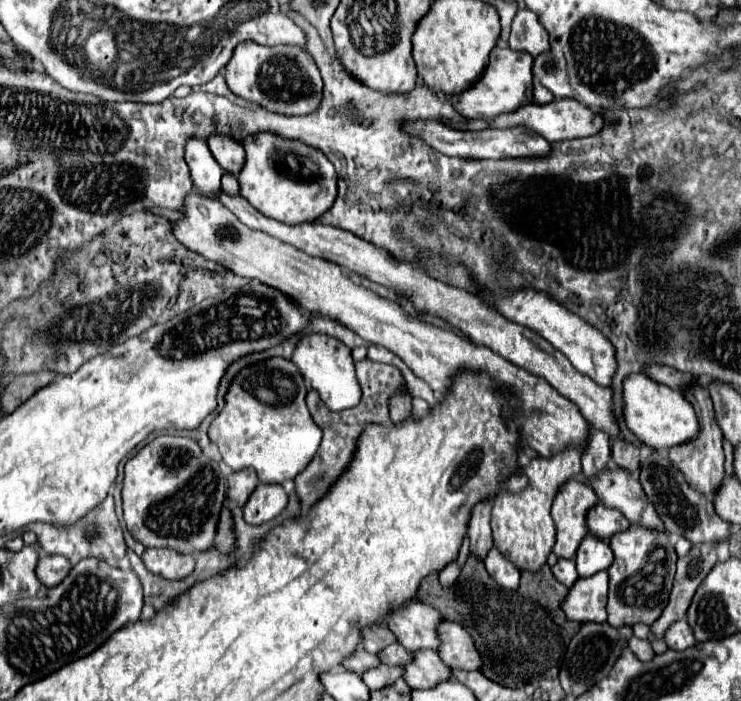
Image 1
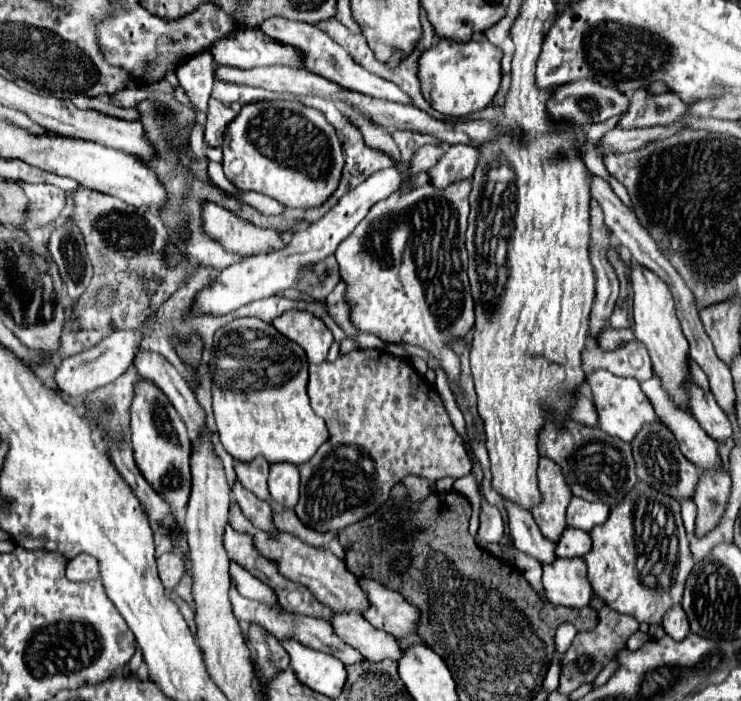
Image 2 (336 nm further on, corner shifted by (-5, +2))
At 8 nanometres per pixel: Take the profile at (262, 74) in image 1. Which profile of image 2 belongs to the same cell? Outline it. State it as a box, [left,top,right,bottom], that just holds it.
[211,29,303,69]

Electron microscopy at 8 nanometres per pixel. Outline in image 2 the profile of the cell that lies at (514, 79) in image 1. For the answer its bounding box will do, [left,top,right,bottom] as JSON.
[419,35,503,117]

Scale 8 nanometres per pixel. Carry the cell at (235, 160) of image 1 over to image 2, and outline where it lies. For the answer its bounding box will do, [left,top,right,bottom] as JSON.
[205,99,235,147]

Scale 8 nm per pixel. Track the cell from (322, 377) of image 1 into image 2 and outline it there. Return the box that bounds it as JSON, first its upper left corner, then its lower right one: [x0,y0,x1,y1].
[273,309,333,363]

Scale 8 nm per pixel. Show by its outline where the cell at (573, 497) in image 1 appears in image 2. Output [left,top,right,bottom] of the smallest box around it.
[531,457,573,543]

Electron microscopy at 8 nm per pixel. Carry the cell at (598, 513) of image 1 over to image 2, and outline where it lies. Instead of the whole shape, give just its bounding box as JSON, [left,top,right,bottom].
[567,497,609,531]

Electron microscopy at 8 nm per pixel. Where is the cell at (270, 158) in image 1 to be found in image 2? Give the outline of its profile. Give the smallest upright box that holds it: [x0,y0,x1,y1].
[223,101,345,209]

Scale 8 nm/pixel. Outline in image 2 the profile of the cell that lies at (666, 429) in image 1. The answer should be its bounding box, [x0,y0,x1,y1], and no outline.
[589,369,661,443]

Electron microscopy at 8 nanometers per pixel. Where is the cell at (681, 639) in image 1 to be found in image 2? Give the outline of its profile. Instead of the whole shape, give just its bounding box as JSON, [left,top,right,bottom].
[663,605,689,641]

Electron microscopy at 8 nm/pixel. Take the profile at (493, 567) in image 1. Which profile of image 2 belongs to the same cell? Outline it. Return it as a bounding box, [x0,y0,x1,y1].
[479,501,505,543]

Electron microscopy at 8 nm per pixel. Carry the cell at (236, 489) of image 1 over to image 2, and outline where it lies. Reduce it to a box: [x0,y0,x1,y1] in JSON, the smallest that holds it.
[235,457,269,499]

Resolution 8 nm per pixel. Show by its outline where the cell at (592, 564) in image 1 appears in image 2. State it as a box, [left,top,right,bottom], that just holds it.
[557,527,593,559]

